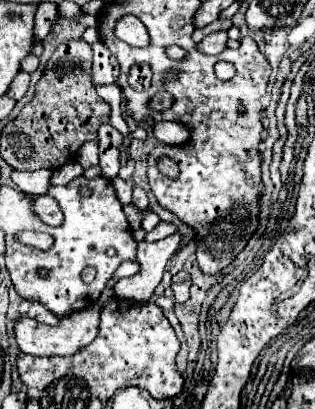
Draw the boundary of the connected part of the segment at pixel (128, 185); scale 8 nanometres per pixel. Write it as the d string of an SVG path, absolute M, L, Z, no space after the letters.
M116 178L114 182L112 182L112 186L114 186L114 190L116 190L116 196L118 196L118 200L122 202L122 206L128 206L130 202L132 202L132 182L124 182L124 180L120 180L120 178Z

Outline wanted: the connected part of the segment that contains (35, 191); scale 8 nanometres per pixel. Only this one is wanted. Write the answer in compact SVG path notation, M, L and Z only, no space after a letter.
M38 170L38 172L12 172L12 180L16 186L28 194L28 196L44 196L48 194L52 186L52 172L50 170Z

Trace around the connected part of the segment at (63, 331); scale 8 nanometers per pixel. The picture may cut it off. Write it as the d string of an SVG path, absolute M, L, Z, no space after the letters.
M94 304L92 308L86 308L84 312L76 312L76 316L62 320L58 326L46 326L46 324L38 324L32 318L20 318L14 332L16 332L18 346L26 354L42 357L70 356L70 354L76 354L76 350L86 348L88 342L90 344L94 342L98 334L98 326L100 326L100 306Z

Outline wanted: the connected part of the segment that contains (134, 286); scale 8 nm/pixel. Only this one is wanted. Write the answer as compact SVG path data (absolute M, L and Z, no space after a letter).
M172 234L158 242L138 242L136 262L140 264L140 272L130 278L120 278L114 286L116 296L132 302L148 302L154 294L154 288L160 284L164 268L178 244L180 234Z

